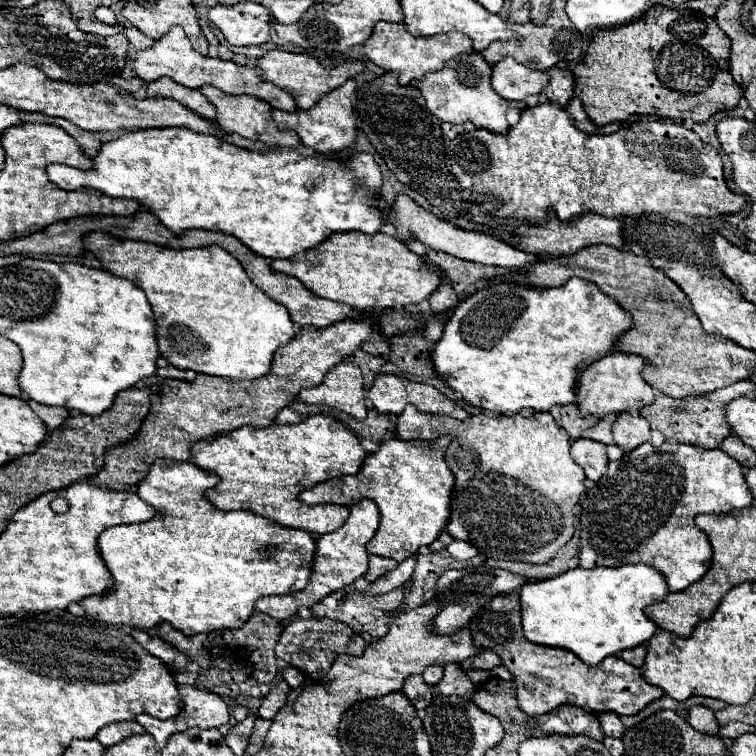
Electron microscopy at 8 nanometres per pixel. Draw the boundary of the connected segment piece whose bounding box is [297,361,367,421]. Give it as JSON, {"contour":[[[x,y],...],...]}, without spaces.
{"contour":[[[343,361],[343,363],[335,365],[325,375],[321,385],[303,389],[303,391],[299,391],[297,397],[311,405],[335,407],[361,421],[367,417],[361,369],[351,361]]]}

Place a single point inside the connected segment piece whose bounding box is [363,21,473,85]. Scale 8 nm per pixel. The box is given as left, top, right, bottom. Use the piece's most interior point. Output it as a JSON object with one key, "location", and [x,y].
{"location":[391,47]}

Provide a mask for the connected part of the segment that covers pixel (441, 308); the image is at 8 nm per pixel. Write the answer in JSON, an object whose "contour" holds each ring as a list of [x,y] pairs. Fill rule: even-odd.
{"contour":[[[443,281],[443,285],[429,297],[429,305],[431,305],[431,311],[435,315],[445,315],[451,309],[455,309],[457,307],[457,295],[451,289],[451,283]]]}

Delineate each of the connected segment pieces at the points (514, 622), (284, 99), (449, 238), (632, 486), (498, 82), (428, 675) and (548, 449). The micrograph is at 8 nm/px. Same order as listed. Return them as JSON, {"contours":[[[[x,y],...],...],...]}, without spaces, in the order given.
{"contours":[[[[517,593],[497,595],[495,599],[491,599],[491,603],[487,607],[479,609],[475,613],[475,617],[469,621],[469,631],[471,631],[477,647],[495,651],[503,659],[503,665],[513,673],[515,683],[517,683],[517,699],[519,699],[521,709],[527,715],[543,715],[543,713],[557,709],[559,705],[577,705],[589,713],[613,711],[617,715],[635,715],[641,709],[645,709],[649,703],[653,703],[665,695],[663,691],[659,691],[659,687],[649,685],[641,677],[637,667],[621,661],[619,657],[613,657],[613,655],[605,657],[599,665],[591,667],[591,665],[583,663],[579,657],[575,657],[575,653],[571,653],[571,651],[563,651],[559,647],[539,647],[537,643],[527,641],[523,635],[523,629],[521,629],[521,611],[519,611],[519,595]]],[[[173,27],[169,33],[165,33],[161,39],[157,39],[151,47],[143,49],[143,51],[137,51],[133,55],[133,71],[139,79],[143,81],[155,81],[157,77],[169,77],[173,81],[177,81],[179,85],[185,85],[185,87],[191,87],[191,89],[199,89],[203,85],[213,85],[217,89],[221,89],[223,93],[227,95],[253,95],[265,103],[269,103],[273,109],[279,109],[279,111],[295,111],[295,101],[293,97],[271,85],[271,83],[265,83],[259,79],[259,73],[255,67],[239,67],[231,61],[223,61],[223,59],[213,59],[213,57],[205,57],[201,53],[197,53],[187,35],[179,29],[179,27]]],[[[399,195],[391,213],[387,215],[387,221],[397,225],[397,235],[401,241],[407,241],[411,237],[415,237],[417,241],[421,241],[423,245],[455,255],[459,259],[465,261],[473,261],[473,263],[481,263],[481,265],[499,265],[499,267],[517,267],[517,269],[525,269],[527,265],[533,265],[535,261],[541,259],[539,253],[525,253],[515,249],[513,245],[507,245],[505,241],[487,235],[487,233],[479,233],[479,231],[465,231],[459,229],[435,215],[431,215],[429,211],[425,211],[423,207],[419,207],[415,201],[411,201],[407,195]]],[[[643,443],[619,461],[611,461],[603,479],[595,483],[581,497],[581,545],[579,559],[583,569],[593,569],[599,565],[621,567],[623,563],[645,563],[661,571],[669,583],[669,589],[683,591],[689,585],[703,579],[711,567],[713,551],[707,535],[695,525],[695,515],[699,513],[729,513],[735,509],[749,507],[753,495],[745,483],[743,469],[739,461],[729,457],[721,449],[697,449],[683,443],[665,443],[663,447],[653,447]]],[[[505,57],[493,65],[491,85],[503,99],[523,101],[529,95],[539,95],[547,83],[547,71],[533,69],[529,63],[519,63],[513,57]]],[[[431,665],[423,671],[423,679],[425,679],[427,685],[437,685],[441,677],[443,677],[443,667],[441,665]]],[[[407,405],[399,415],[397,437],[401,437],[403,441],[429,441],[441,435],[453,437],[445,453],[445,461],[455,475],[451,521],[445,527],[449,535],[453,535],[453,539],[471,543],[485,557],[539,565],[547,563],[573,537],[573,507],[579,503],[579,495],[585,491],[585,473],[569,455],[571,437],[563,427],[555,423],[551,413],[533,413],[529,417],[521,413],[479,413],[469,417],[467,421],[457,421],[453,417],[423,413],[415,405]]]]}

